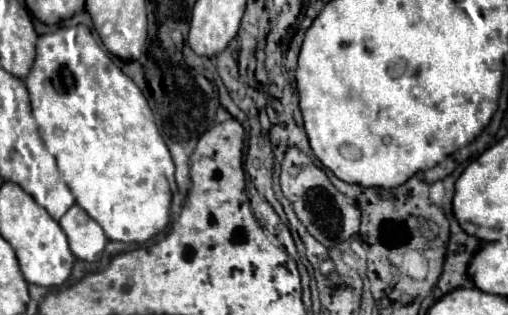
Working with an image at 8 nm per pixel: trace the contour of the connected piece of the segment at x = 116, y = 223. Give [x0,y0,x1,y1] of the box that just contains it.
[23,25,175,245]

